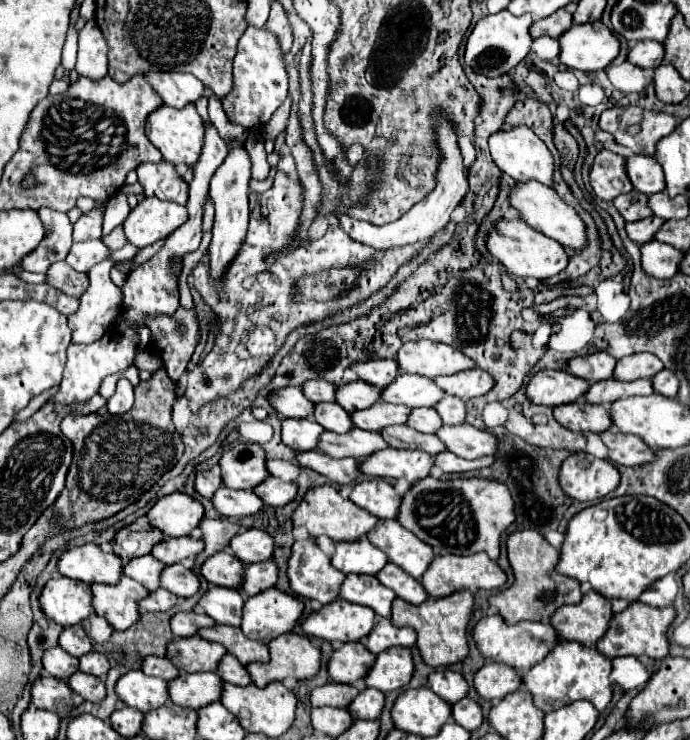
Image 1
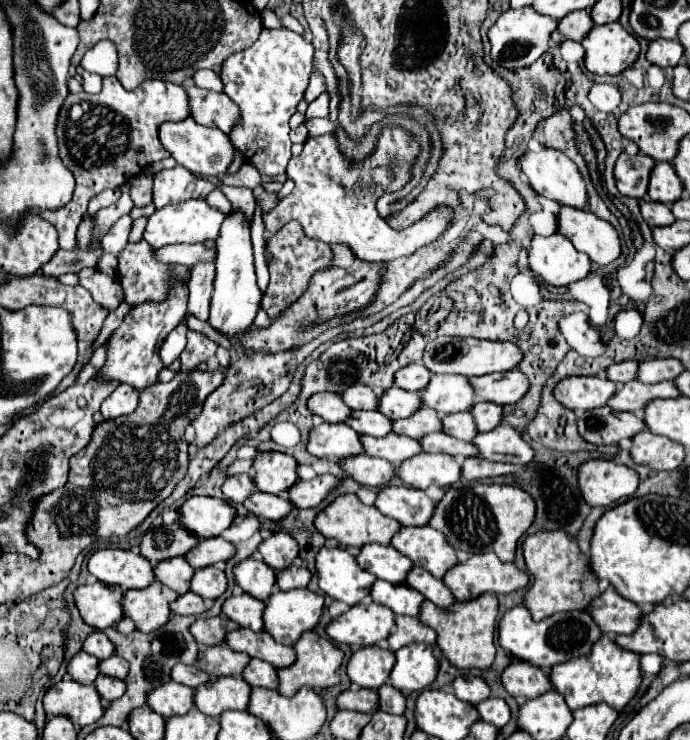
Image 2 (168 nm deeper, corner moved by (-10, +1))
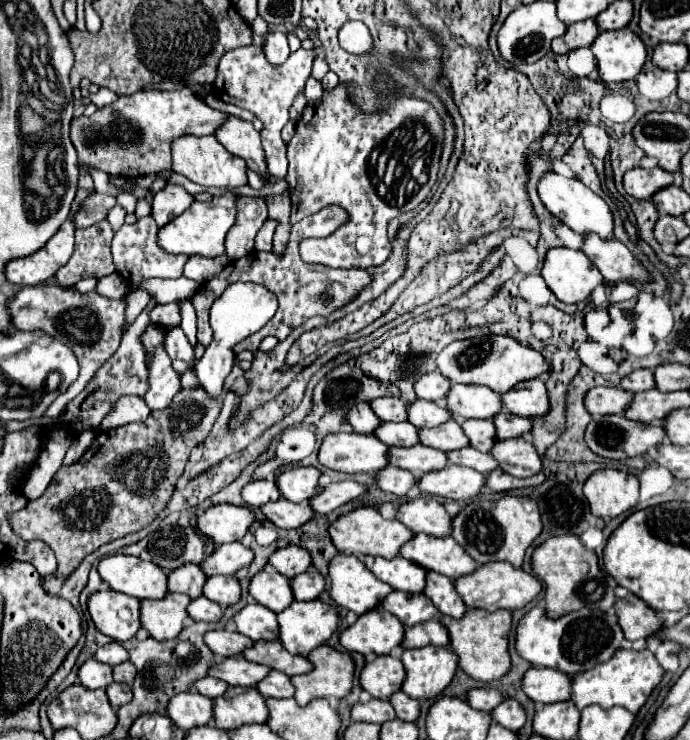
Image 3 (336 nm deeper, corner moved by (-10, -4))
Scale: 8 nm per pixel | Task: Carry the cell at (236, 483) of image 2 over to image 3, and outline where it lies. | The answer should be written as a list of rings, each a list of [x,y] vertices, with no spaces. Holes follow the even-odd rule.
[[[254,480],[242,488],[242,500],[248,506],[258,508],[260,504],[274,502],[278,498],[280,498],[280,492],[276,492],[276,482],[272,482],[272,480]]]

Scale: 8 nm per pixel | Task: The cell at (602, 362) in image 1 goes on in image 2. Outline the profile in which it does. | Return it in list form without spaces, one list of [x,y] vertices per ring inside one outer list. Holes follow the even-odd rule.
[[[624,361],[624,363],[610,365],[606,371],[606,377],[614,383],[628,383],[636,379],[636,371],[638,371],[638,361]]]

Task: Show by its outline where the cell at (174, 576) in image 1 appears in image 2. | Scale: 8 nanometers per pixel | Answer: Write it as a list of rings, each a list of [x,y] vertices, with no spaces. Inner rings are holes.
[[[204,567],[198,569],[192,577],[192,591],[204,597],[206,601],[218,599],[228,587],[228,577],[224,571],[214,569],[214,567]]]

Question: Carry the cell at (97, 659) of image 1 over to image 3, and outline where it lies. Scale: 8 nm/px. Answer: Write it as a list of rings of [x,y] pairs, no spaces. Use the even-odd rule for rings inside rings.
[[[122,662],[122,664],[112,668],[112,676],[114,676],[116,682],[124,682],[124,684],[132,686],[134,676],[136,676],[136,668],[134,668],[132,662]]]

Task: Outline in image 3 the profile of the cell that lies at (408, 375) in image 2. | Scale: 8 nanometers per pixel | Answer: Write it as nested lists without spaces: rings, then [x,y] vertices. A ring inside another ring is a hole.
[[[440,372],[424,374],[414,384],[416,396],[424,398],[424,400],[432,400],[432,402],[444,400],[444,396],[448,394],[448,388],[450,388],[450,380],[444,378],[444,376],[440,376]]]

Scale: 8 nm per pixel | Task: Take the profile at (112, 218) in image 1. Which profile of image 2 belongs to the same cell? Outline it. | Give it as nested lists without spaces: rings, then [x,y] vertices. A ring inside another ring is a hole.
[[[130,215],[120,217],[120,219],[110,227],[110,231],[106,233],[106,237],[102,239],[104,253],[114,253],[114,255],[118,255],[118,253],[126,247],[126,243],[128,243],[130,227],[132,227]]]

